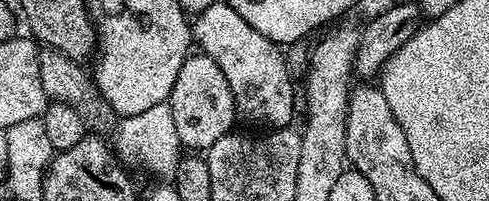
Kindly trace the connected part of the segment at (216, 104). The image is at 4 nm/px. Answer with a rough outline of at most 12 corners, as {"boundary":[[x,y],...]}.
{"boundary":[[184,59],[170,105],[178,140],[206,152],[233,133],[235,98],[219,64]]}

